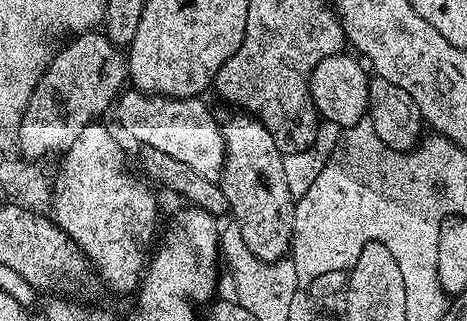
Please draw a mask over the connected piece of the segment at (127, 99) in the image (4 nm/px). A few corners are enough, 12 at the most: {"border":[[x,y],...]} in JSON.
{"border":[[131,88],[119,122],[158,148],[218,183],[223,127],[202,97]]}

